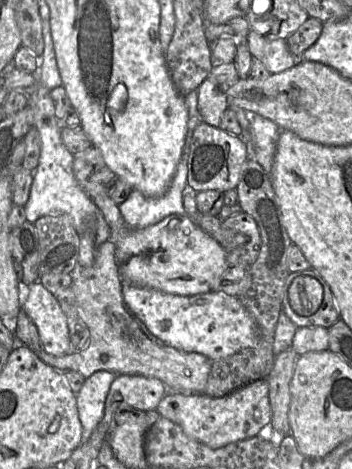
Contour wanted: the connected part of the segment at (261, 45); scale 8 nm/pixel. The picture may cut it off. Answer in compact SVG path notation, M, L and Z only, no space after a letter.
M250 30L247 46L251 55L257 57L270 73L285 71L297 63L298 57L291 53L285 39L268 39Z

